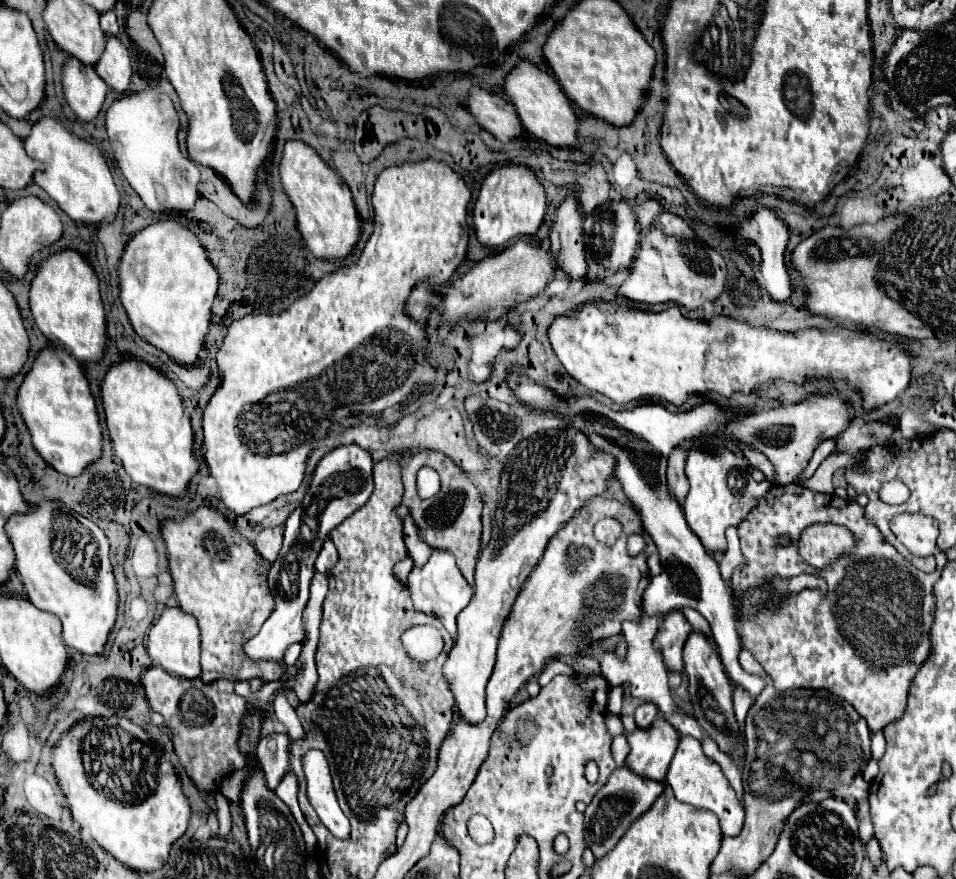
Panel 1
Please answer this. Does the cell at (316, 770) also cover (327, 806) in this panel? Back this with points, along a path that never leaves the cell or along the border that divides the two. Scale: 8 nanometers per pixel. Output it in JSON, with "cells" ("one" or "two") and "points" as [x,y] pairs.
{"cells":"one","points":[[315,789]]}

